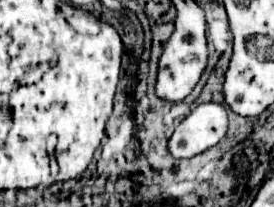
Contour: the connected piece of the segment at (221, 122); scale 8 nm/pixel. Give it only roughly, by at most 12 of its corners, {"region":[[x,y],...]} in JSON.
{"region":[[202,103],[168,141],[176,159],[214,147],[228,131],[228,111]]}

